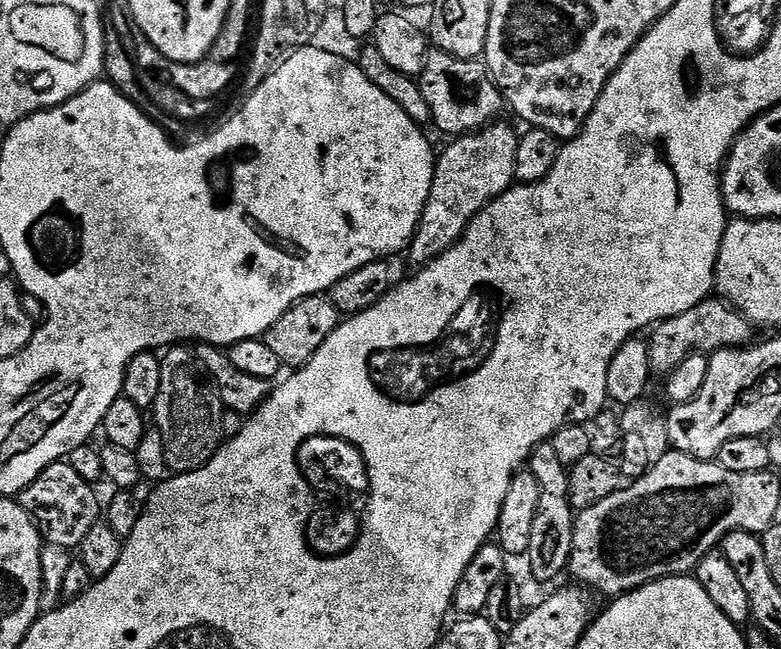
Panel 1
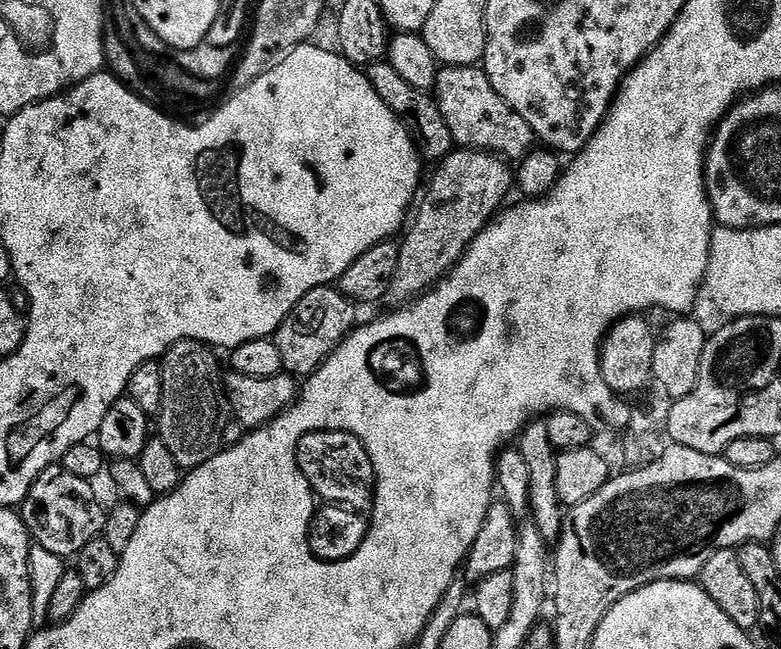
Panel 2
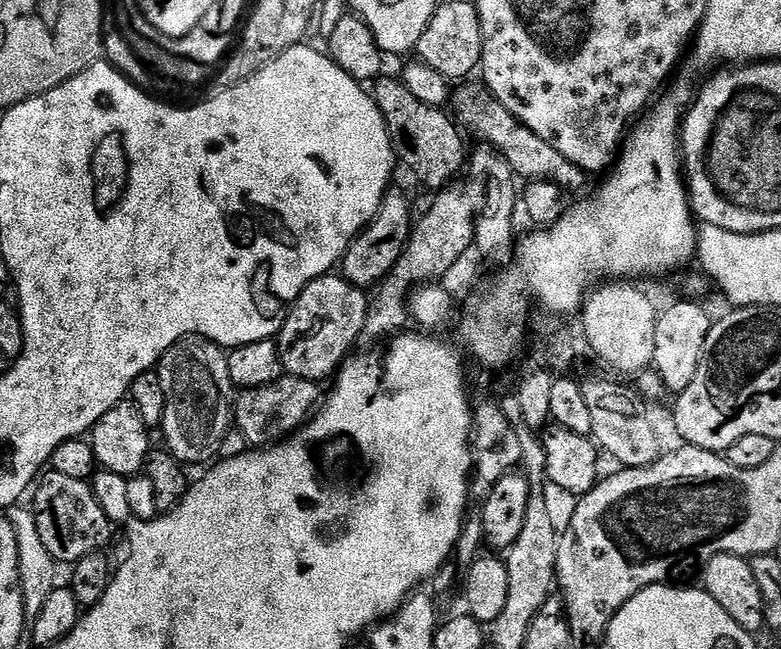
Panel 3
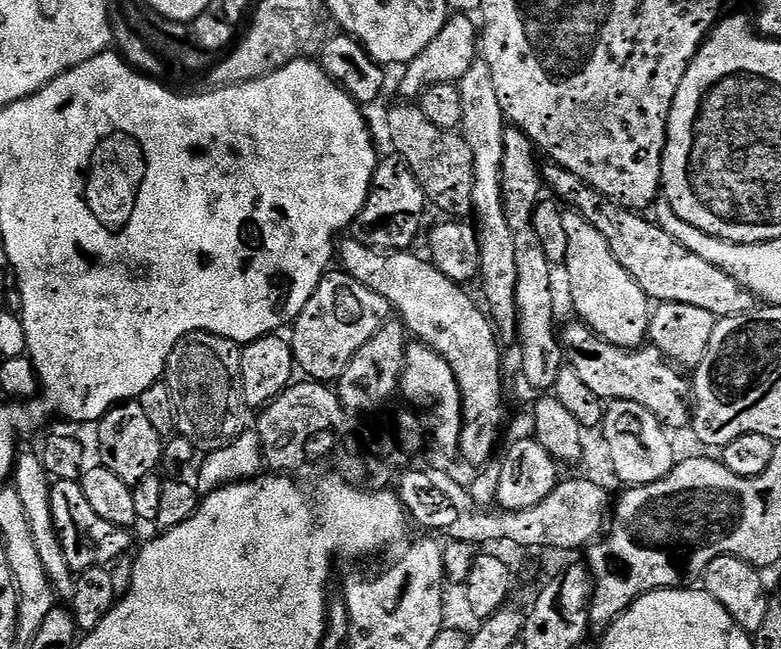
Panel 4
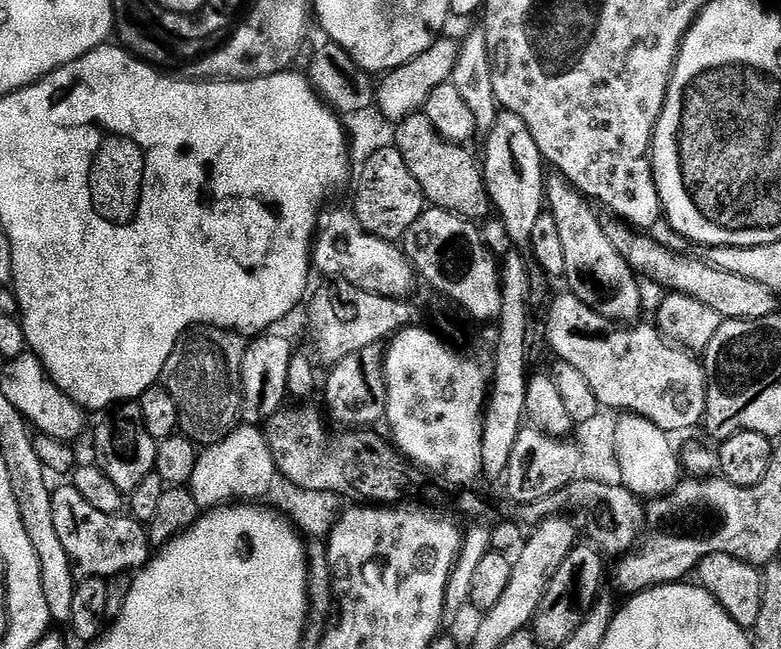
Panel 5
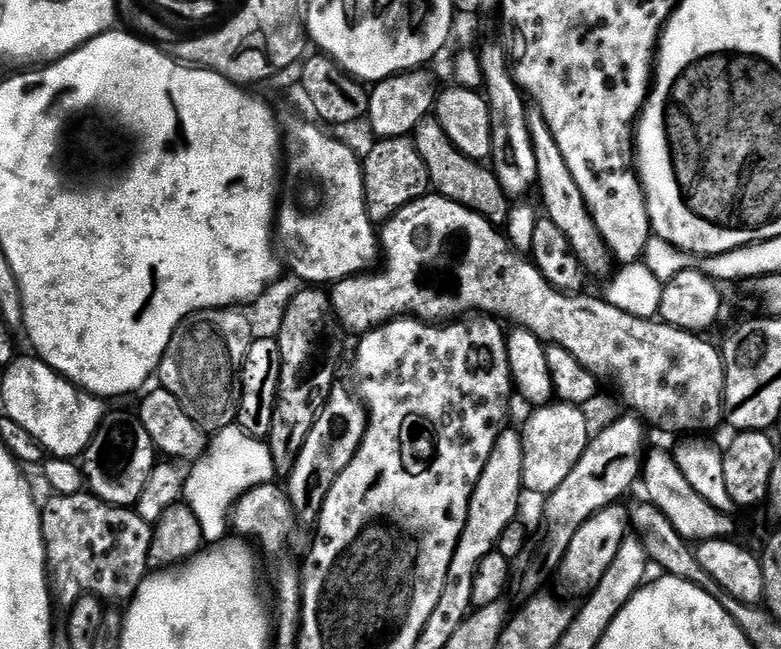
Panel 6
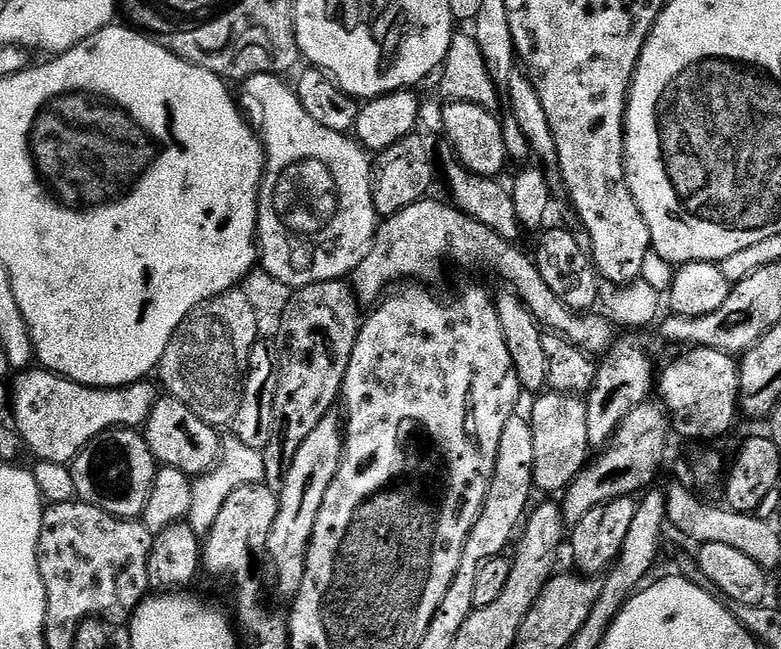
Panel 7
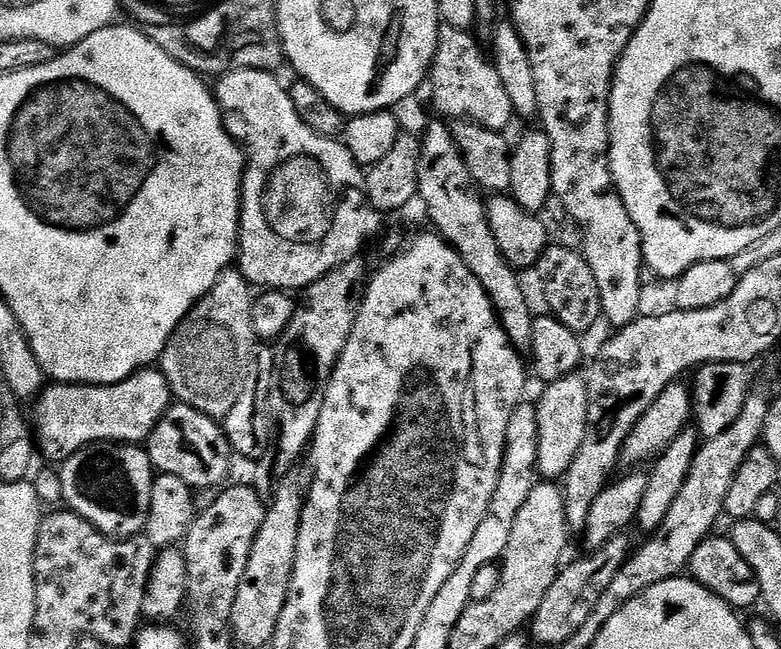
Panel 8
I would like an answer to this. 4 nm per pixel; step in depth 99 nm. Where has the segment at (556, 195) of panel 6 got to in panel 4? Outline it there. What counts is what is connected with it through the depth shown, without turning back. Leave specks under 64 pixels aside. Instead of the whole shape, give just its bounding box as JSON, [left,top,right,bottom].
[564,210,653,348]

